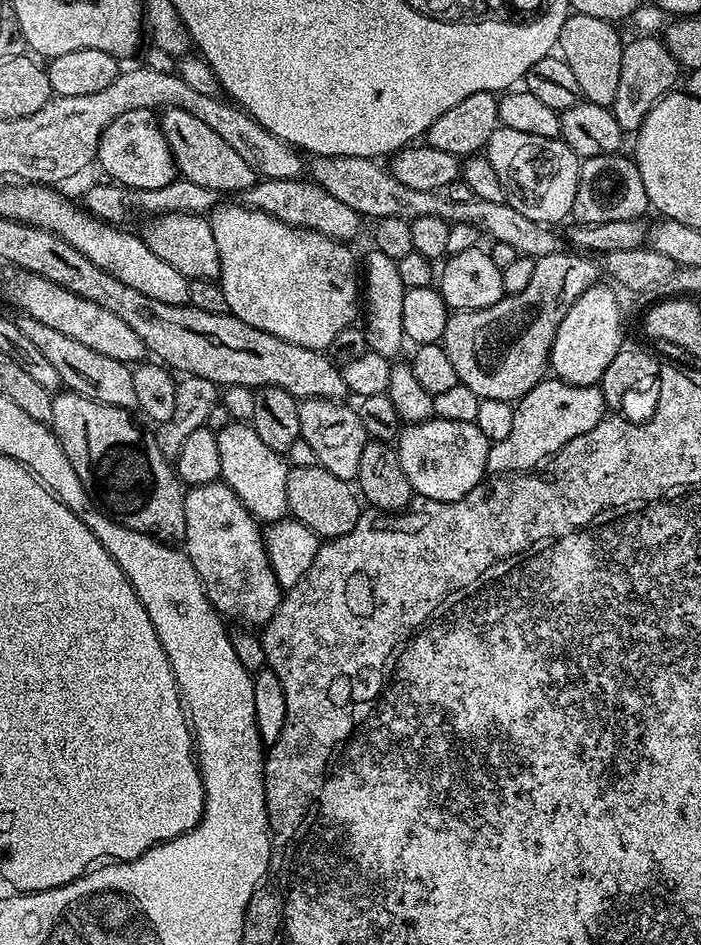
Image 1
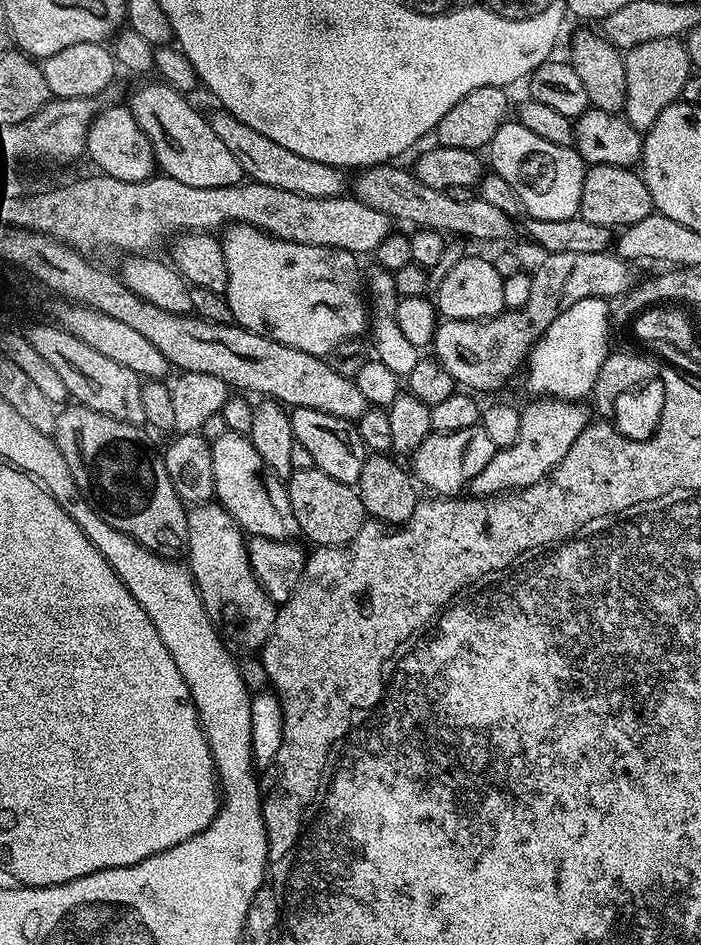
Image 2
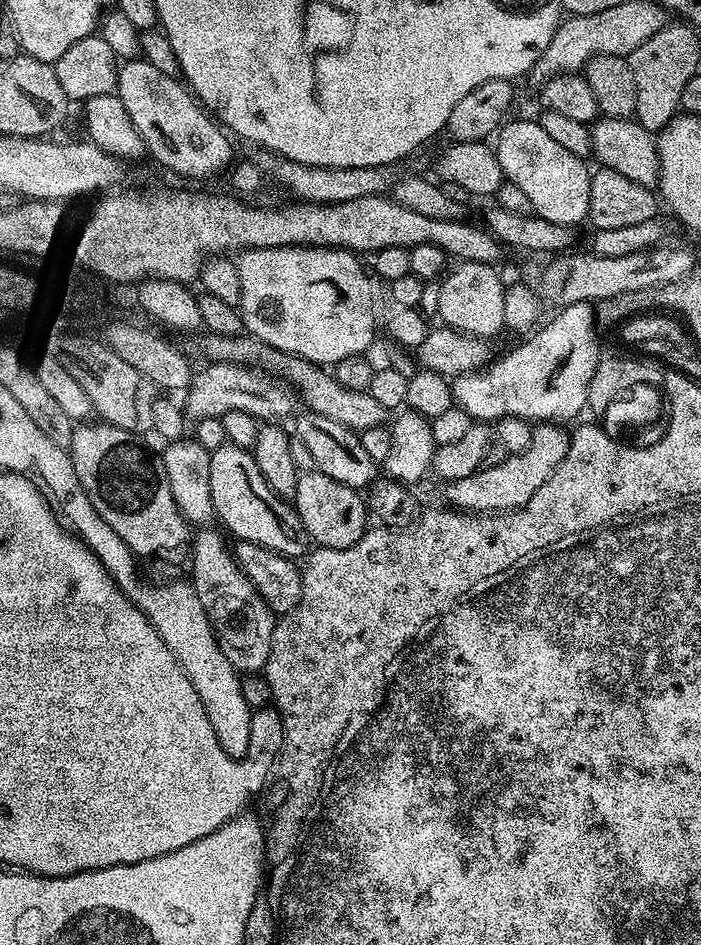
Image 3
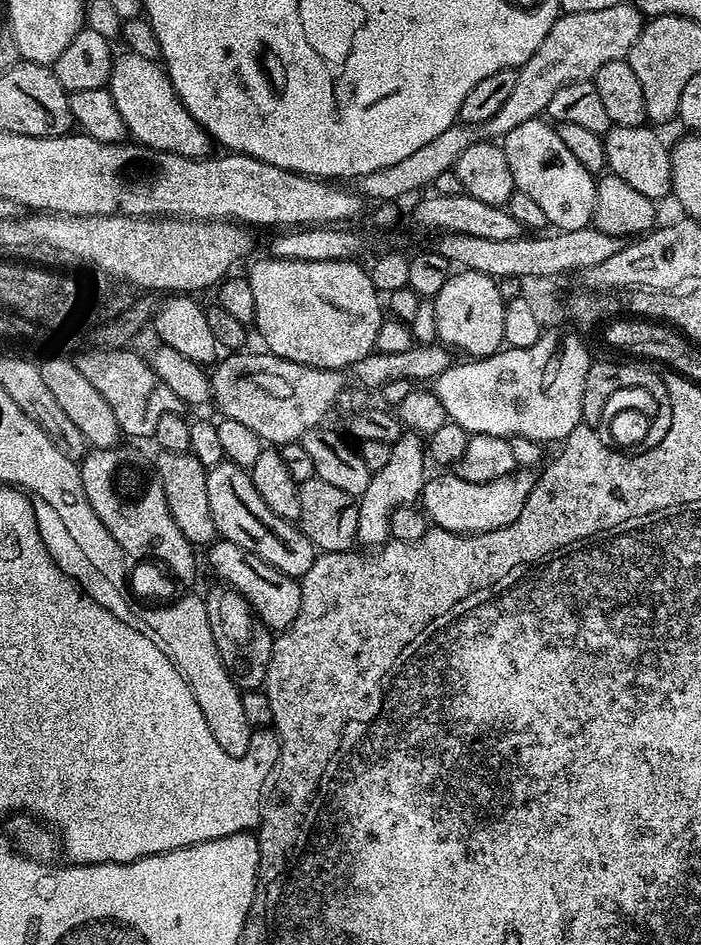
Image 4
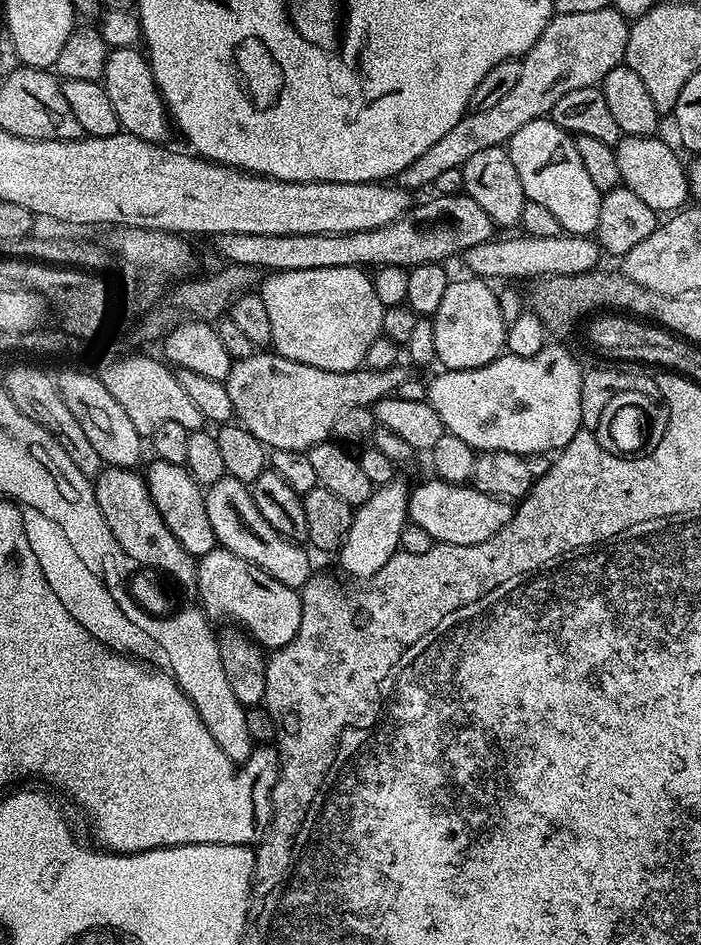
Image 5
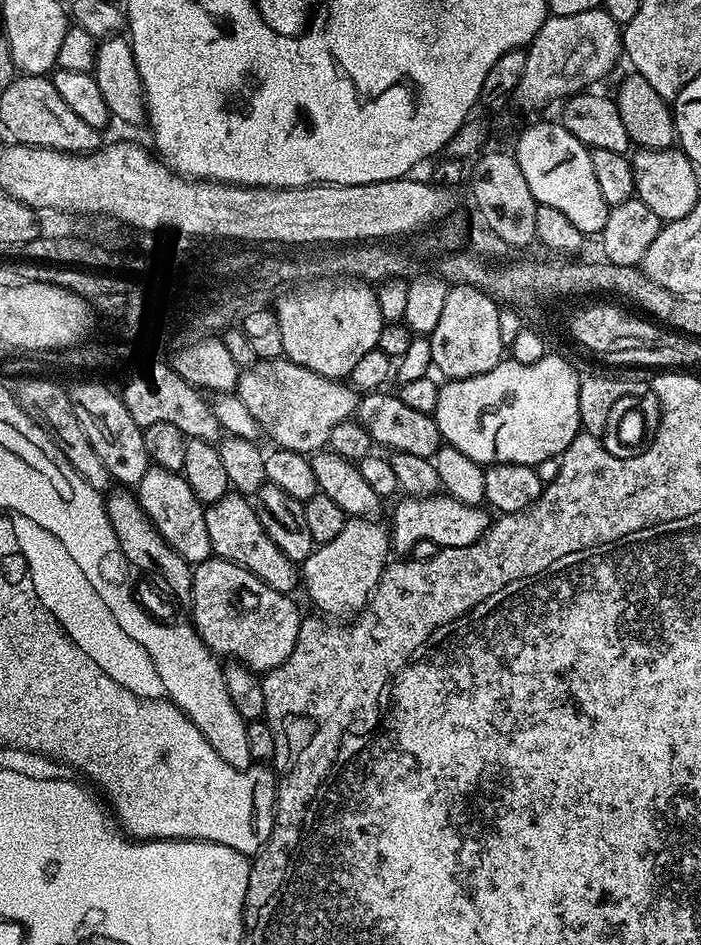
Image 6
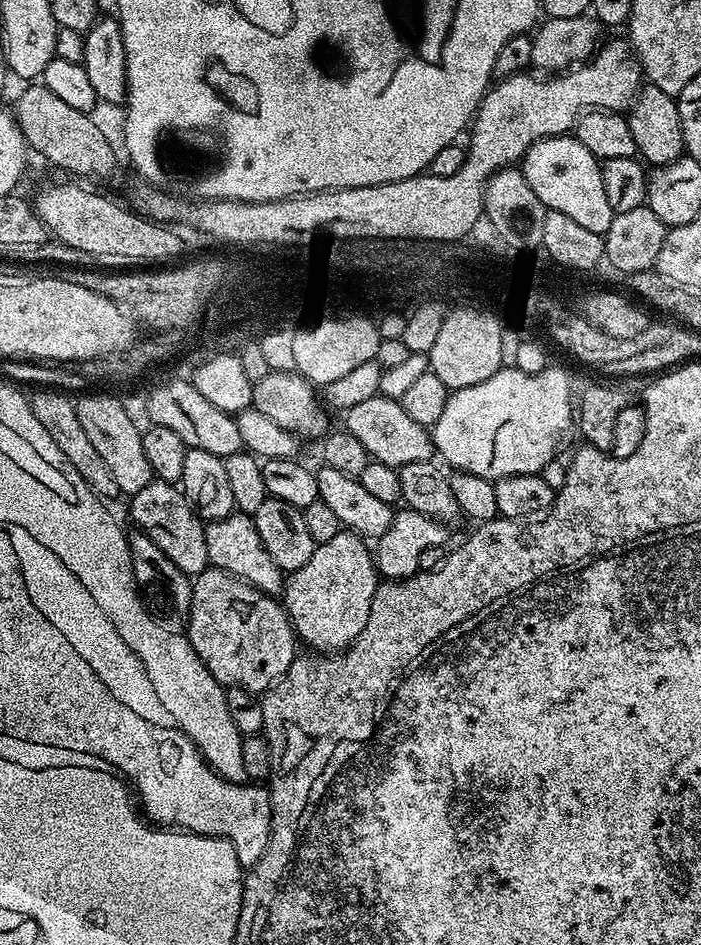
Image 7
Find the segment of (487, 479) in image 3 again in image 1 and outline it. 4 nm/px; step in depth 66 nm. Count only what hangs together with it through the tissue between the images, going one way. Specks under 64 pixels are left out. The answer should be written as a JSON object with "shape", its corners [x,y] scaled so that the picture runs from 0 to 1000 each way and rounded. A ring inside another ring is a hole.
{"shape":[[[797,400],[770,402],[745,422],[735,424],[728,459],[722,460],[719,466],[703,469],[696,475],[696,499],[757,501],[792,483],[796,476],[802,476],[807,468],[825,463],[825,459],[836,459],[836,455],[847,455],[847,451],[853,451],[853,447],[863,443],[863,440],[862,418],[854,410],[842,406],[810,406]]]}

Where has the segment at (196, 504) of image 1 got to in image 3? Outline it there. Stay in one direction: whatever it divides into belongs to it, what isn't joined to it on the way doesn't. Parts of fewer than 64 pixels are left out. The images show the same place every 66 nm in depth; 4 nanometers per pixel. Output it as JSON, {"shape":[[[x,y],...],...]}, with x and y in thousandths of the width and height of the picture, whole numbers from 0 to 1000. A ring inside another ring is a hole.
{"shape":[[[302,561],[278,564],[271,576],[274,611],[271,617],[294,646],[294,654],[305,667],[305,675],[328,705],[338,713],[375,712],[385,696],[385,679],[394,666],[395,653],[382,639],[365,628],[365,622],[348,611],[337,598],[332,585],[320,581],[320,571]]]}

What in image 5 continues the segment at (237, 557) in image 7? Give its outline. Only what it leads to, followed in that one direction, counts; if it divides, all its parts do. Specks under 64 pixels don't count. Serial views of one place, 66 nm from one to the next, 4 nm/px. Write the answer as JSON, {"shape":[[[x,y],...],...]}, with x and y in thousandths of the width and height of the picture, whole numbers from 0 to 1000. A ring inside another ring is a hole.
{"shape":[[[321,503],[308,512],[295,513],[291,522],[294,544],[300,547],[300,557],[305,557],[308,575],[315,580],[340,586],[340,590],[351,590],[362,595],[385,612],[397,612],[407,620],[424,624],[434,621],[434,617],[447,610],[448,601],[439,594],[439,588],[432,584],[429,577],[421,571],[409,571],[379,548],[374,548],[368,535],[362,535],[362,527],[355,513],[340,506]]]}

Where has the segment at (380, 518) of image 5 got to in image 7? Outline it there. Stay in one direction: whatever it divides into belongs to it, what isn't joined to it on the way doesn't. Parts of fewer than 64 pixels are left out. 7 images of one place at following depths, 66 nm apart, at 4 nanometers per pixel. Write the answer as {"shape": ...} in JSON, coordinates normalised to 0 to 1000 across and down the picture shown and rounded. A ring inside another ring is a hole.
{"shape":[[[486,561],[471,569],[471,574],[459,574],[451,577],[448,586],[442,586],[442,595],[431,599],[422,605],[409,606],[402,628],[402,638],[411,652],[417,656],[417,665],[424,674],[441,681],[444,689],[451,692],[484,692],[499,685],[516,671],[522,658],[528,654],[528,646],[534,637],[539,606],[534,584],[522,577],[521,568],[511,567],[505,563]]]}

